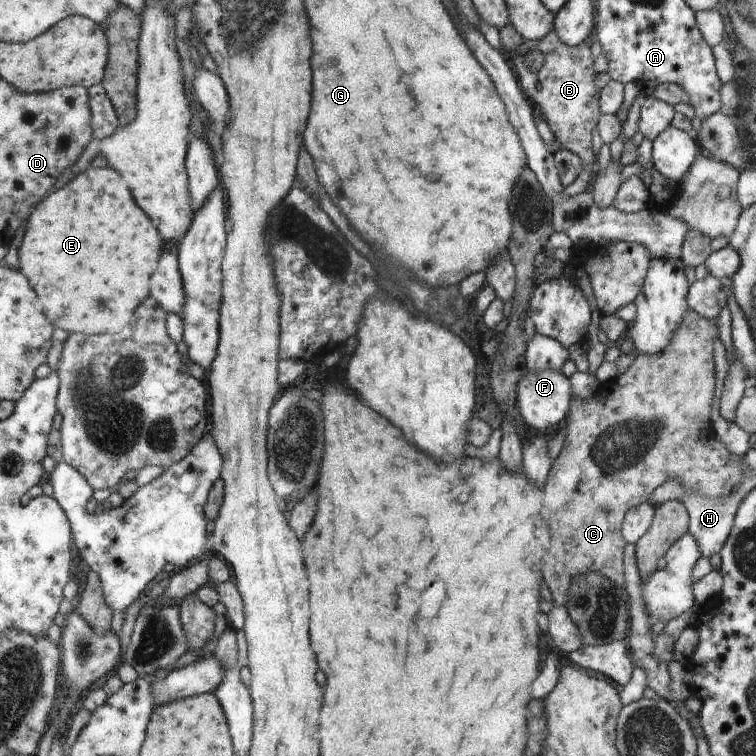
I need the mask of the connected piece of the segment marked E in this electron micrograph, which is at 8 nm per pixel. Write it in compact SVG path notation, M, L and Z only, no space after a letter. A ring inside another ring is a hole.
M91 166L67 185L48 195L30 218L29 228L17 243L20 269L29 276L44 302L50 320L69 333L120 334L134 320L134 311L150 294L150 276L160 260L162 237L157 225L134 202L125 179L112 166ZM104 258L118 258L106 262Z

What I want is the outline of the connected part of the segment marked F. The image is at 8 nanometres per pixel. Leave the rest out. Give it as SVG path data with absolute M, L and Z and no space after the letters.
M536 333L529 342L525 343L524 362L527 372L518 382L516 406L526 427L536 432L546 432L566 419L572 406L572 386L569 378L561 372L570 354L567 348L544 334Z

